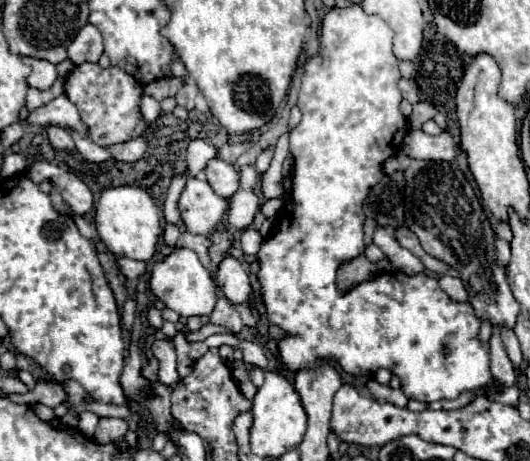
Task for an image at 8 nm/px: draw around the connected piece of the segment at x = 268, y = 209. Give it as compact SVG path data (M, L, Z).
M270 199L270 201L266 201L264 205L262 205L262 215L264 217L276 217L278 215L278 211L284 207L284 199Z

